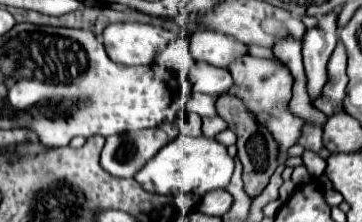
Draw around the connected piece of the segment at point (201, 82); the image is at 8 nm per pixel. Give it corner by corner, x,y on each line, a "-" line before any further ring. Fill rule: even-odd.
197,63
191,71
191,87
193,91
207,93
207,95
229,95
231,87
235,87
235,81
231,79
231,73
227,69
213,67
209,63

